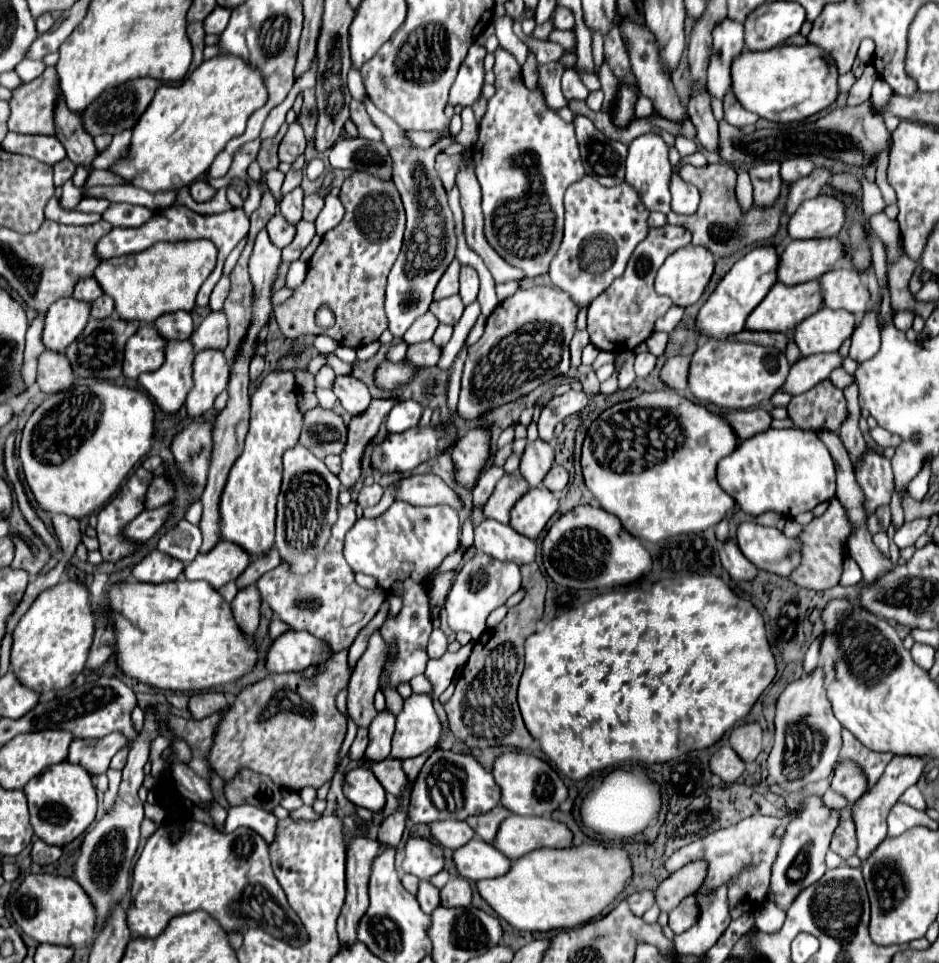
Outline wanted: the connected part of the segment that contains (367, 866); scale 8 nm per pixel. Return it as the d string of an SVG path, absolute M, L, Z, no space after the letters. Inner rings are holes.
M368 836L354 838L348 844L348 864L346 864L346 902L338 920L338 936L342 946L354 944L356 928L364 912L368 910L370 896L368 896L368 880L372 862L378 854L380 846L376 840L370 840Z

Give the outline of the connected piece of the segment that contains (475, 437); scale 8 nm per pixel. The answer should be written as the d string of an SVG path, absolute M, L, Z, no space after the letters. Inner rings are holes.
M488 426L470 428L452 448L454 478L460 486L472 490L490 458L490 438Z

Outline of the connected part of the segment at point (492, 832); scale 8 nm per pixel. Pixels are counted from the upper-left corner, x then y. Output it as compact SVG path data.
M496 806L492 808L490 812L486 814L480 814L480 816L468 816L466 822L468 826L476 832L476 836L480 836L484 842L492 842L494 836L496 836L496 828L502 824L502 820L506 820L510 816L510 812L502 806Z

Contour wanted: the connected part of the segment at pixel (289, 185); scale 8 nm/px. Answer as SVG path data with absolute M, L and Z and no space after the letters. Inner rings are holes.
M290 170L288 172L287 179L284 181L282 185L282 195L285 195L288 193L288 192L284 192L284 187L286 187L286 189L292 190L300 186L301 181L302 181L302 171L301 170Z

